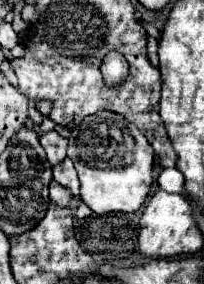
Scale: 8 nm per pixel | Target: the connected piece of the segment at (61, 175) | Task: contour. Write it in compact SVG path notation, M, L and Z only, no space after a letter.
M66 157L60 165L54 167L54 181L68 187L72 191L74 197L80 195L80 183L78 183L78 175L76 175L76 169L72 165L72 161Z

